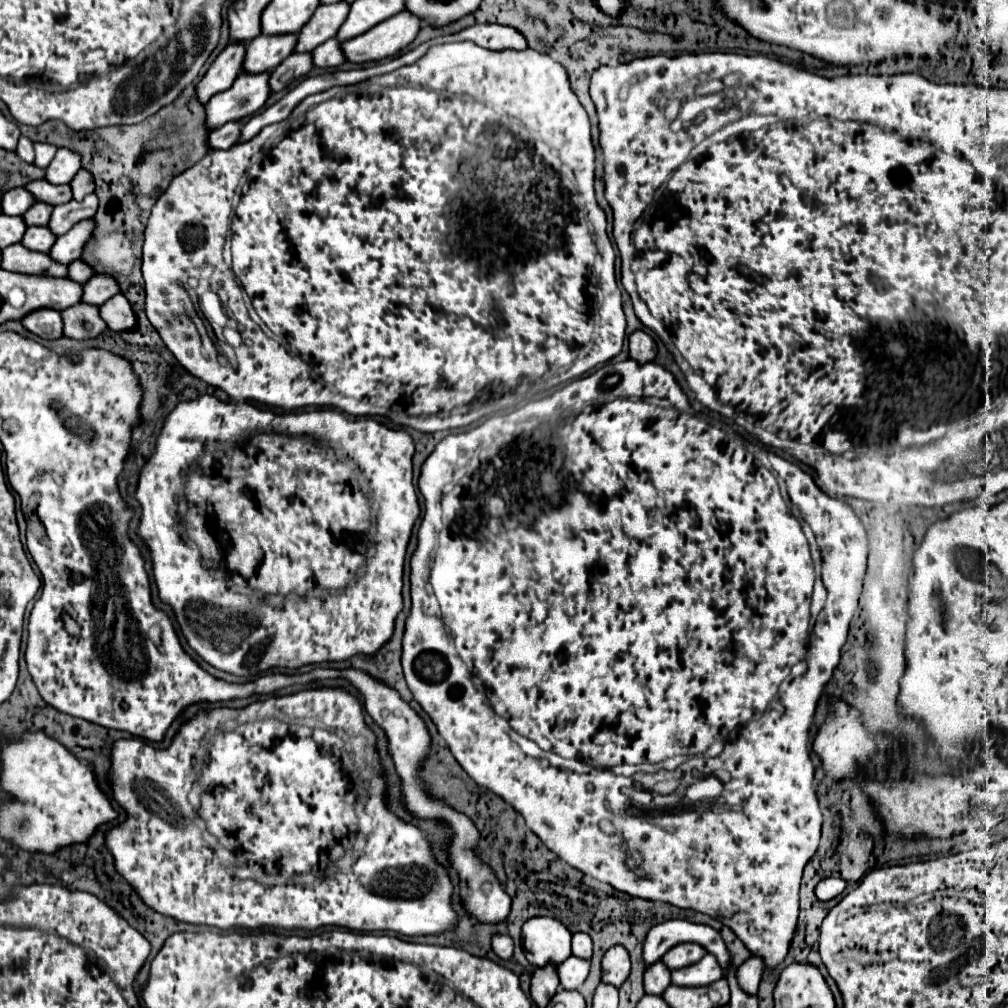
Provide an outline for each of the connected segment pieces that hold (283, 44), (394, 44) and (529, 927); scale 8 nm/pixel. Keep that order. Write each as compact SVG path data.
M296 34L288 36L258 36L246 44L242 72L270 72L286 56L292 54L296 44Z
M400 12L380 22L376 28L364 32L362 36L356 36L356 40L346 40L340 46L344 58L352 64L378 62L406 48L416 38L418 30L420 20L416 20L416 16L410 12Z
M548 916L530 918L522 926L526 960L534 968L544 968L550 964L560 966L570 956L570 938L572 934L568 932L568 928Z

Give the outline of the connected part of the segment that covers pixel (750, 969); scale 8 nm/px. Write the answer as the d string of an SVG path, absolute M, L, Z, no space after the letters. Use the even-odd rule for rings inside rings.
M756 956L748 958L748 960L736 970L738 986L740 986L746 994L756 994L758 984L760 984L760 978L762 978L762 972L764 972L762 960L756 958Z

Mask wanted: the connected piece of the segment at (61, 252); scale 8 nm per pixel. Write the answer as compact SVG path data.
M84 220L84 222L76 224L74 228L70 228L50 248L48 254L52 256L52 260L56 260L60 264L66 264L66 266L72 260L78 260L84 244L86 244L86 240L90 240L90 236L92 236L92 228L94 228L94 220Z

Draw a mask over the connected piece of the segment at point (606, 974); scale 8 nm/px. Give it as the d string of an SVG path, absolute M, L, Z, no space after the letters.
M612 946L602 958L602 982L620 988L630 974L630 956L622 946Z

